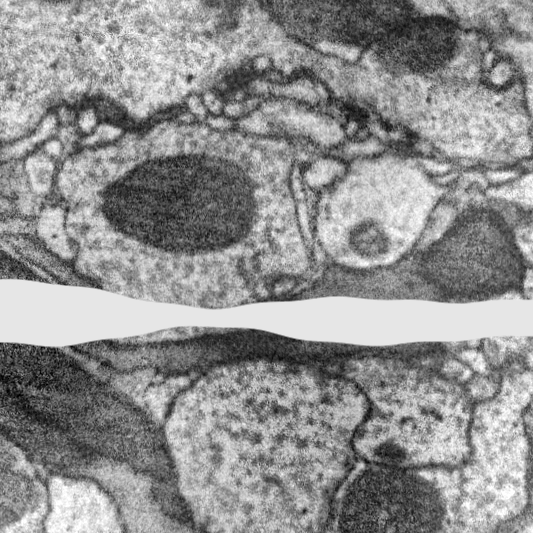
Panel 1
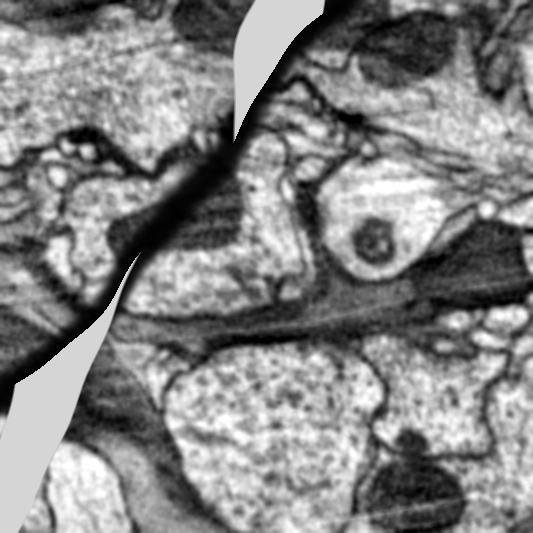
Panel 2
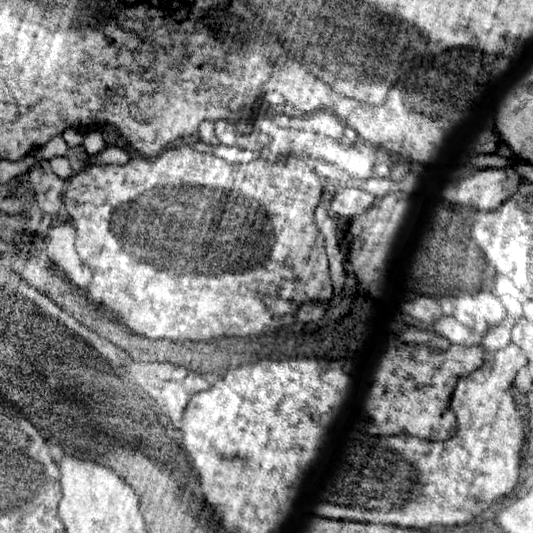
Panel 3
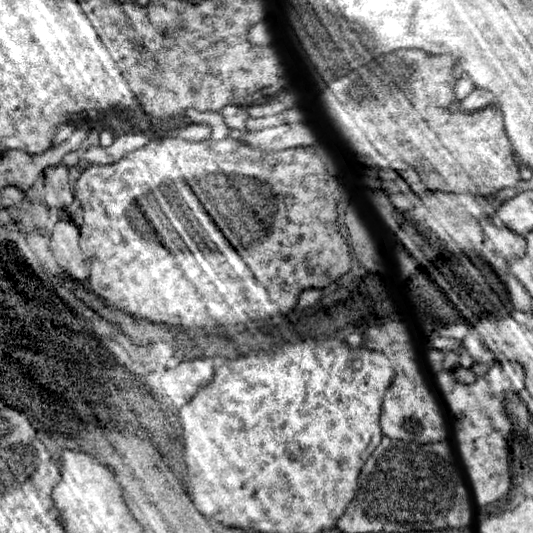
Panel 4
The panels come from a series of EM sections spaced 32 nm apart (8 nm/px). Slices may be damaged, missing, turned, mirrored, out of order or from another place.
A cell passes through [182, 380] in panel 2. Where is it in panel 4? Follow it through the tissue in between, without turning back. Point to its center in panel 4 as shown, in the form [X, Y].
[276, 442]

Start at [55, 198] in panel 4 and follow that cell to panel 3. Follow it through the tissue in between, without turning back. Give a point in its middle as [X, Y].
[47, 187]

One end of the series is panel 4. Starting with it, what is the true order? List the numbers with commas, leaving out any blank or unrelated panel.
4, 1, 3, 2

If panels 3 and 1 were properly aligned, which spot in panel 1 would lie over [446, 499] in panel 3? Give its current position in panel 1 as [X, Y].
[463, 525]

